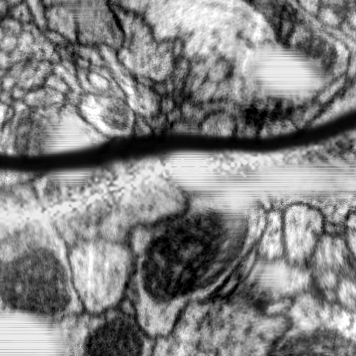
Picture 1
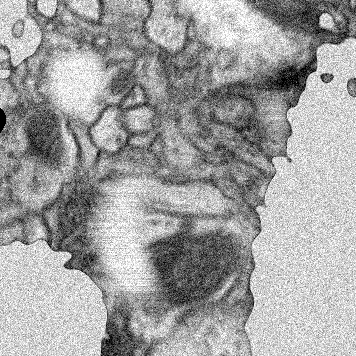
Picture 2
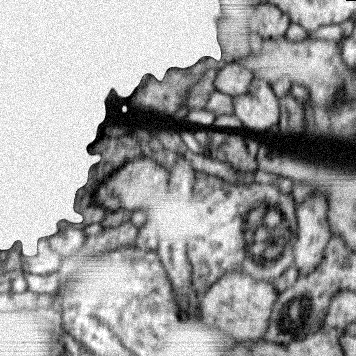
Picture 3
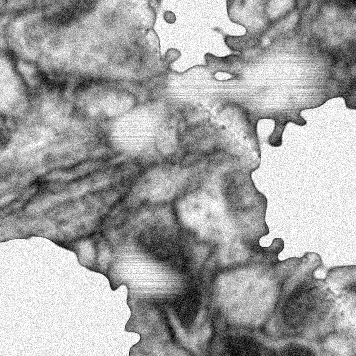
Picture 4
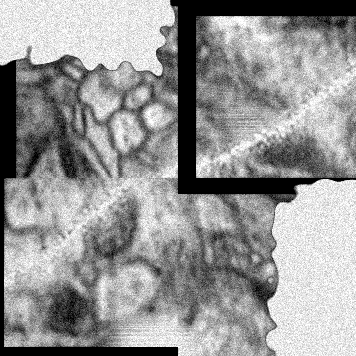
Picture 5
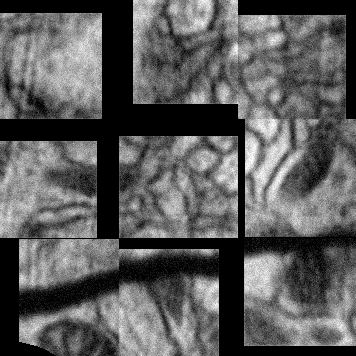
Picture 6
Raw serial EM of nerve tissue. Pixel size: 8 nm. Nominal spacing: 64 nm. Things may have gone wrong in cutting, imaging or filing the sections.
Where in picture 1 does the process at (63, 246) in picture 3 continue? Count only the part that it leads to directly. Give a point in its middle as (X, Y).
(272, 239)

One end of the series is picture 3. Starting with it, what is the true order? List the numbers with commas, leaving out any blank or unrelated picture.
3, 5, 6, 4, 2, 1

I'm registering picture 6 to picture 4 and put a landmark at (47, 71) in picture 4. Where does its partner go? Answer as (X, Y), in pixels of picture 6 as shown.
(43, 98)

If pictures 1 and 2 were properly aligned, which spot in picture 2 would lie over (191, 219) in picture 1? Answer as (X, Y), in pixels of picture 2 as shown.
(183, 235)

